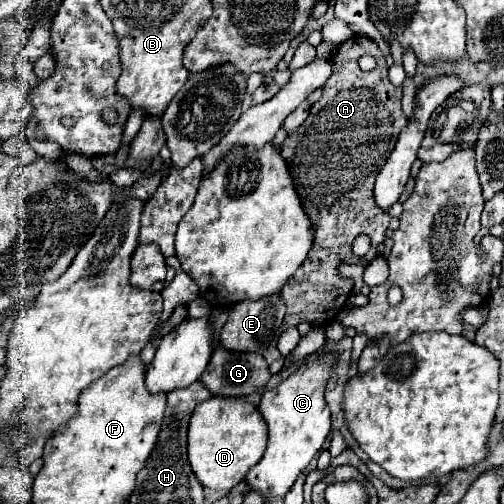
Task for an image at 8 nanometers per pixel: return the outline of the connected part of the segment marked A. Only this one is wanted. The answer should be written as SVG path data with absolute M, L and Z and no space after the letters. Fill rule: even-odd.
M355 36L343 42L333 56L339 70L327 80L323 96L309 110L305 124L293 130L281 146L281 156L289 164L295 188L315 228L313 248L283 286L281 298L287 306L285 318L303 318L311 324L325 324L323 316L337 316L351 296L353 280L339 276L339 264L365 264L365 258L351 252L353 240L359 234L369 236L369 254L377 254L377 244L385 240L391 218L377 208L373 184L385 158L395 148L399 132L407 126L407 116L401 110L401 88L389 82L385 58L373 40ZM363 54L377 58L373 72L359 68L357 60Z

